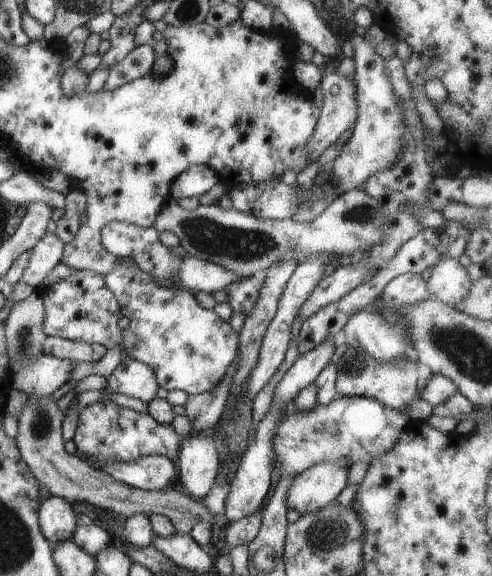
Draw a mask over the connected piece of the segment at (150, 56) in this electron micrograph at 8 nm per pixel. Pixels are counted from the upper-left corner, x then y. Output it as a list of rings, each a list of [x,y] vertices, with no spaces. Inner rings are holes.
[[[153,43],[138,45],[110,70],[107,82],[101,91],[112,90],[134,79],[143,77],[153,69],[156,56]]]

